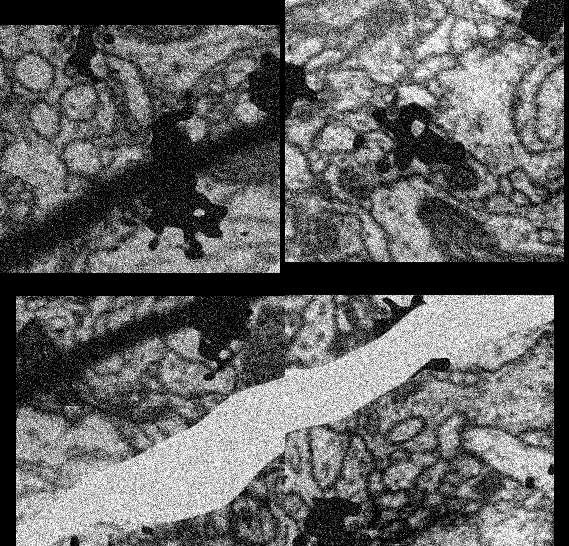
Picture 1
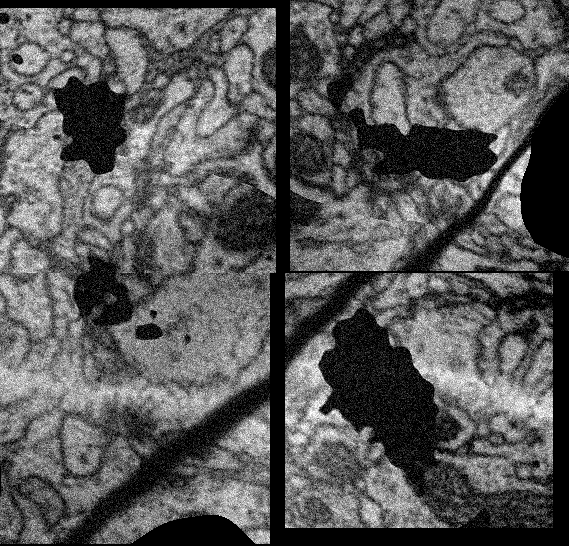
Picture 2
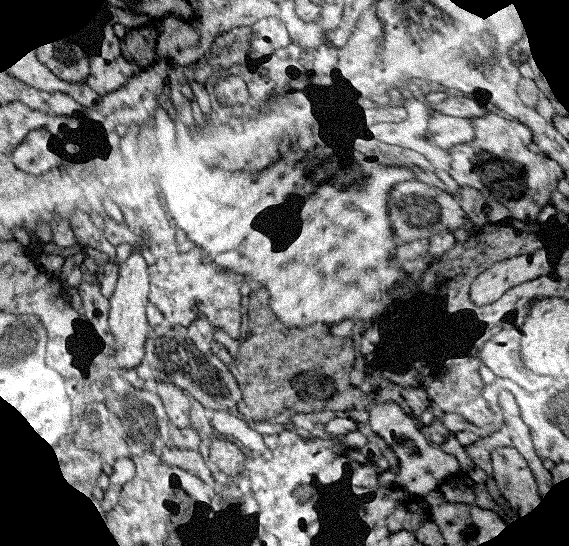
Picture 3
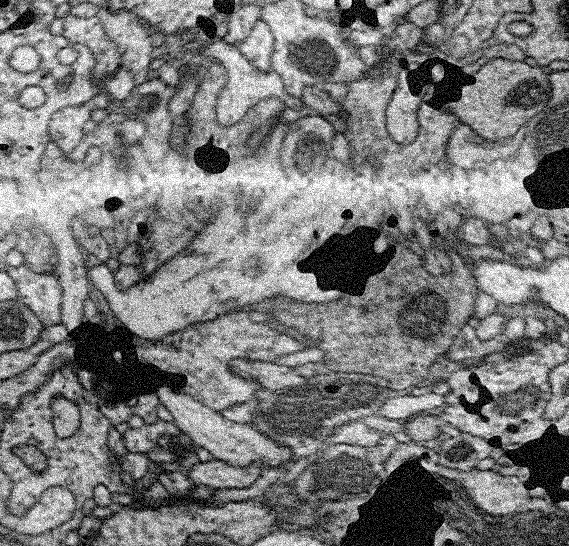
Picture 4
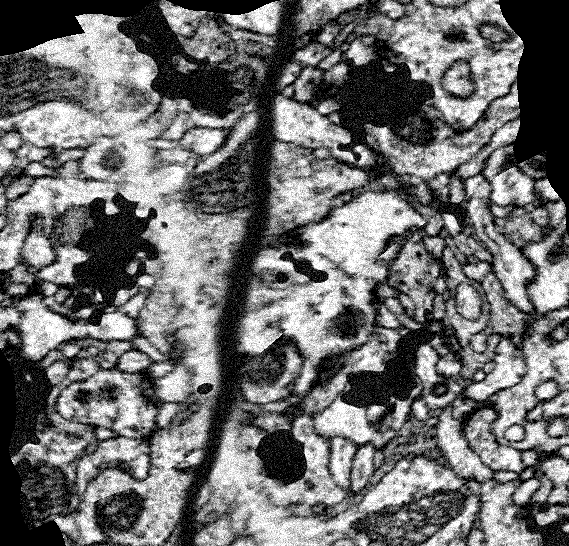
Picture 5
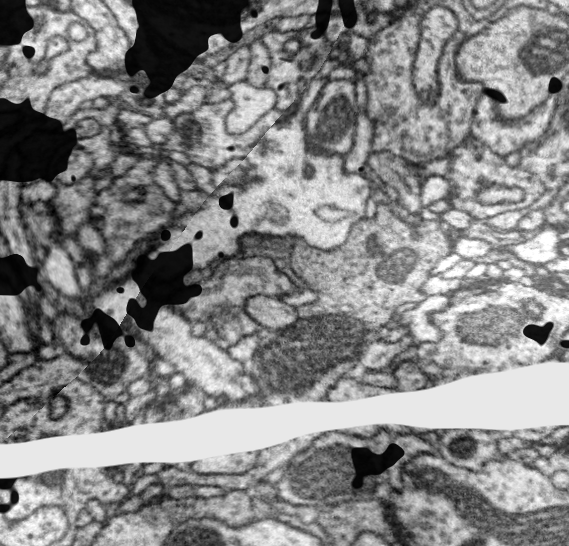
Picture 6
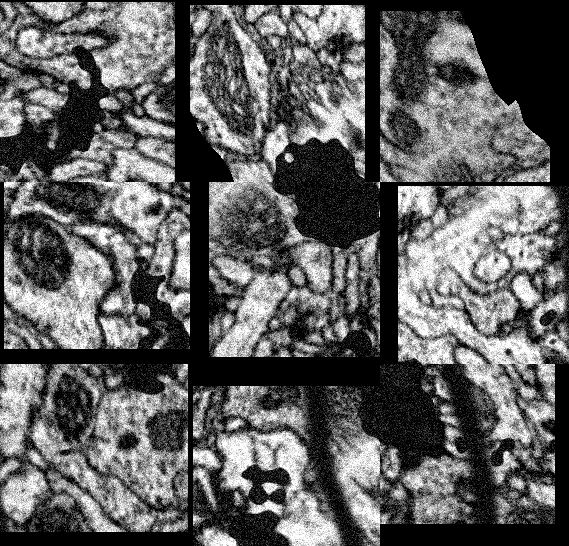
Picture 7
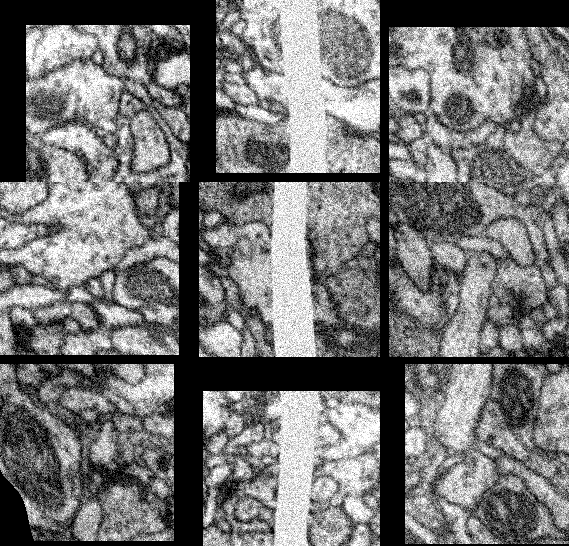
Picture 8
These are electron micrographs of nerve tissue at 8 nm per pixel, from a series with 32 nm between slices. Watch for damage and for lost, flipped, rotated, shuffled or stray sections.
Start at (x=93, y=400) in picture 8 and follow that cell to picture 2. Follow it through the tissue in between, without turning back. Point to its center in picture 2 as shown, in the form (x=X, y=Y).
(x=235, y=28)

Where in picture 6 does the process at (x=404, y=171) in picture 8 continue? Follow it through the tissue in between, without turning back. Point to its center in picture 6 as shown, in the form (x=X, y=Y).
(x=378, y=356)

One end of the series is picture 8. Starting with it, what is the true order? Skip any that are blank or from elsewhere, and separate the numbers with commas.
8, 7, 6, 5, 4, 3, 2, 1

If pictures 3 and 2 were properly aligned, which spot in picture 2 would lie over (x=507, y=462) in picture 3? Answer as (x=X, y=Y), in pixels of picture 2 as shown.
(x=511, y=211)

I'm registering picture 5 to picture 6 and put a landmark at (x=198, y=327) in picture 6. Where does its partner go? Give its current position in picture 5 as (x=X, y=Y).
(x=321, y=157)

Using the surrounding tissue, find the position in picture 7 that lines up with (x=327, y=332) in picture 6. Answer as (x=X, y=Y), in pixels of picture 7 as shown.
(x=337, y=414)

